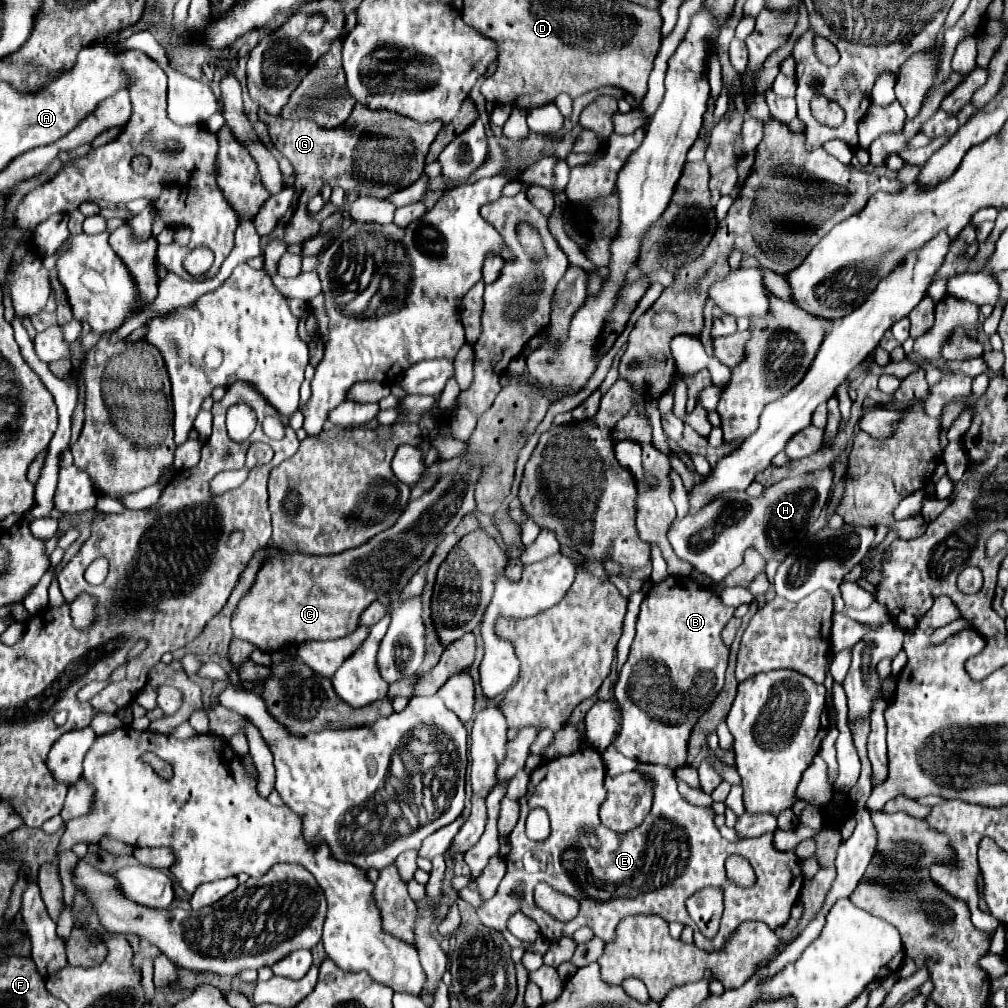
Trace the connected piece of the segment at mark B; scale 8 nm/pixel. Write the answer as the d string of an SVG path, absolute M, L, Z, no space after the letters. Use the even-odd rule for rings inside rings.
M668 576L660 584L654 584L646 594L640 616L636 622L636 638L632 642L628 660L622 666L620 678L614 688L614 696L620 704L624 722L614 748L636 762L644 764L662 764L676 770L686 760L686 744L690 738L690 730L696 720L706 712L706 708L714 702L724 686L724 670L728 664L728 648L722 644L720 632L732 618L734 608L722 604L718 594L710 588L698 584L694 578ZM640 662L650 662L652 668L638 668Z

